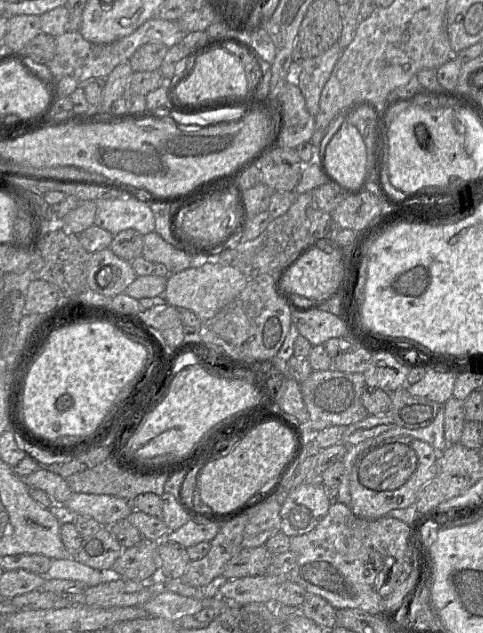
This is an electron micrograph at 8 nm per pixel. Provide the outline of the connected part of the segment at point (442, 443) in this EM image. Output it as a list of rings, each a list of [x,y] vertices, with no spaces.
[[[440,406],[434,422],[425,428],[406,429],[396,427],[380,434],[376,439],[390,439],[398,436],[410,436],[430,444],[437,452],[443,452],[446,449],[447,442],[444,435],[445,409]]]

